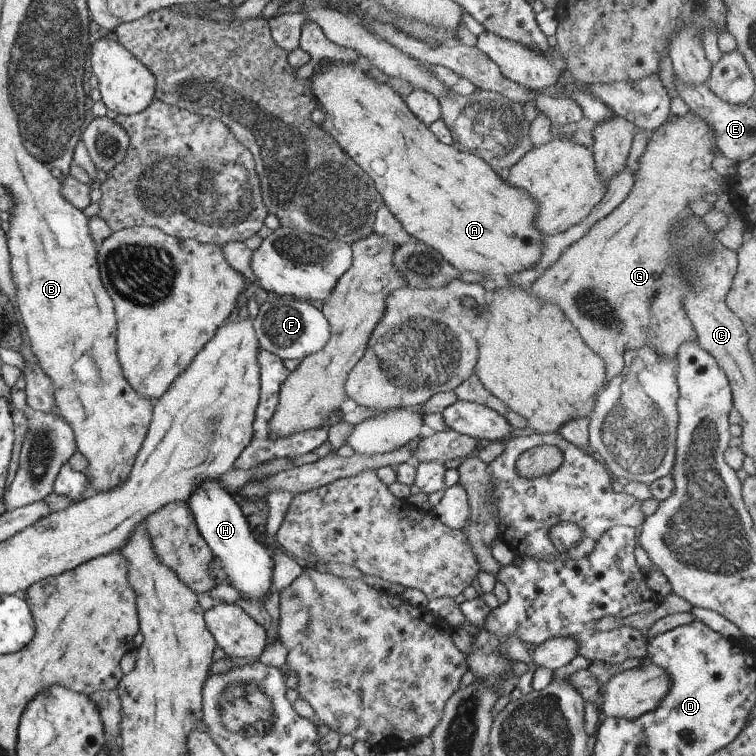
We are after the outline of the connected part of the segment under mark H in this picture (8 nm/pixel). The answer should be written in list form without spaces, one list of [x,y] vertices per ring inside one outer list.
[[[207,480],[193,488],[187,506],[193,515],[197,530],[209,547],[211,554],[217,558],[229,578],[229,585],[239,592],[243,600],[263,600],[271,586],[271,576],[274,562],[268,547],[262,542],[259,544],[247,520],[241,513],[239,506],[231,498],[230,491],[221,488],[219,480]]]

